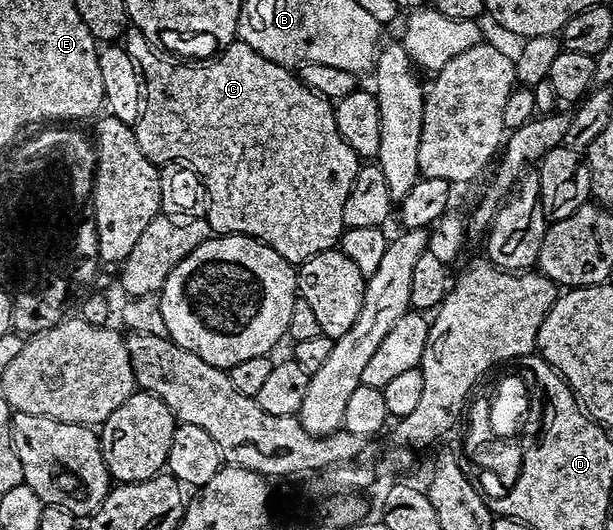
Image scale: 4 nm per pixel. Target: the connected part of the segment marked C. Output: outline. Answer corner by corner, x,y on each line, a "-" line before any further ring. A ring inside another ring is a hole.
128,25
125,31
125,45
129,56
133,56
133,60
139,66
140,74
145,76
143,111
139,121
133,127
137,144
141,152
145,152
147,159
153,163
164,164
182,160
199,174
207,186
210,198
206,219
210,223
210,229
216,235
246,234
249,238
258,238
266,246
274,248
286,262
292,264
302,264
321,252
338,247
339,237
345,229
343,224
345,196
349,196
353,188
353,180
359,171
361,159
353,152
353,148
344,140
339,131
335,119
335,107
328,99
321,97
316,90
311,90
294,69
288,68
284,63
274,62
261,56
242,40
230,42
210,60
176,60
161,52
160,47
152,44
136,26

